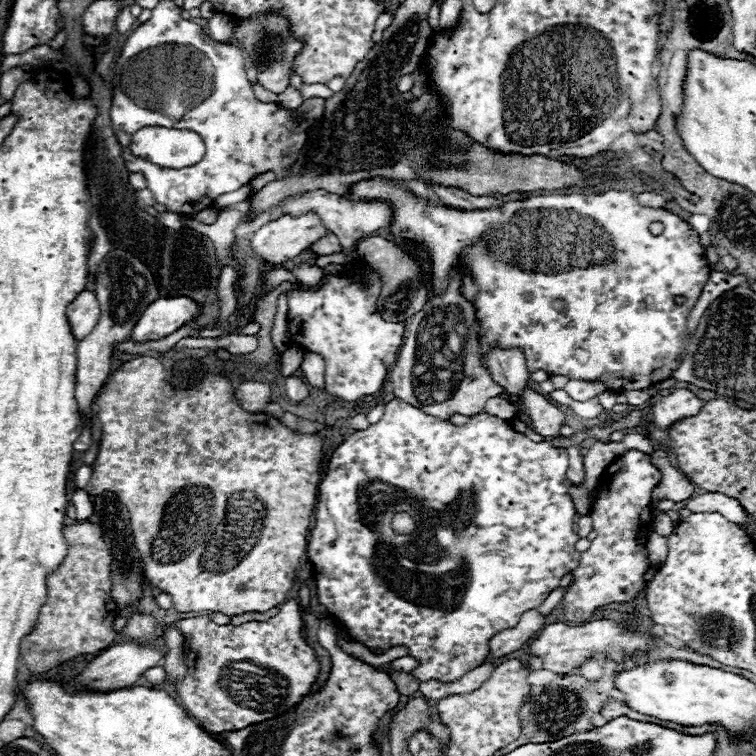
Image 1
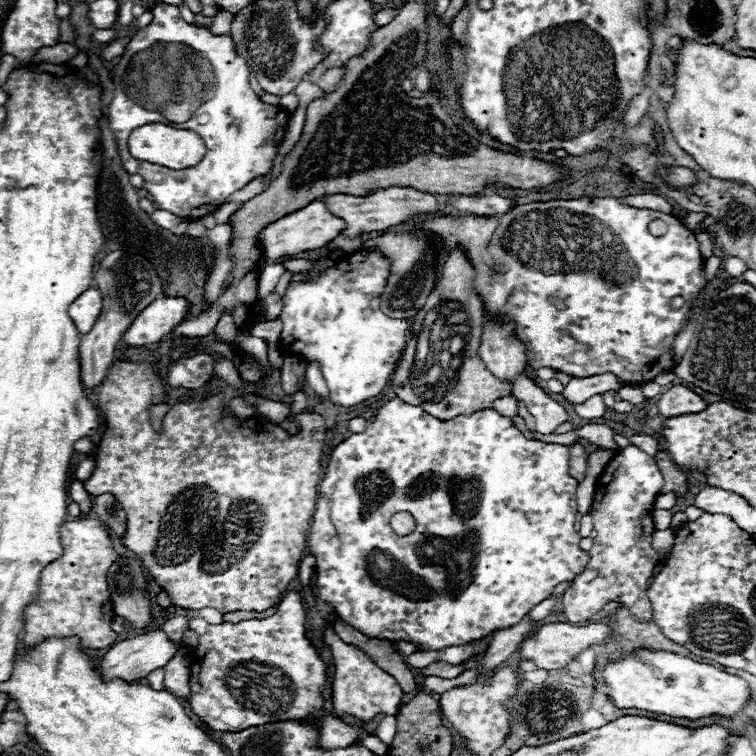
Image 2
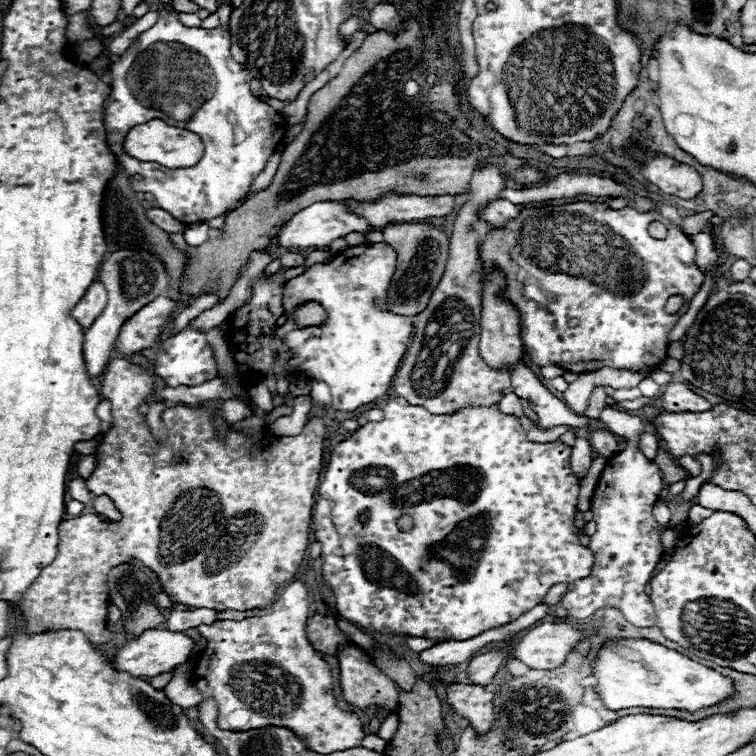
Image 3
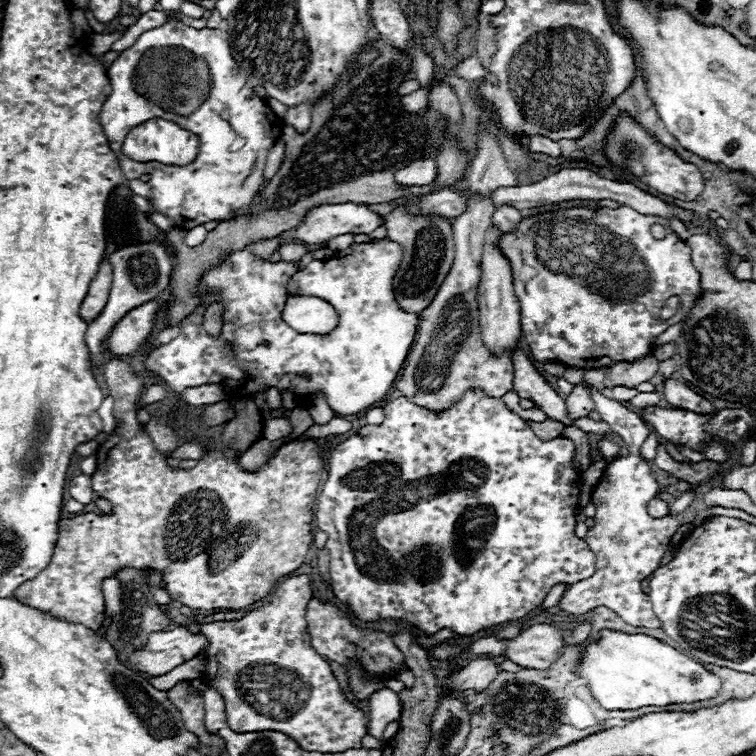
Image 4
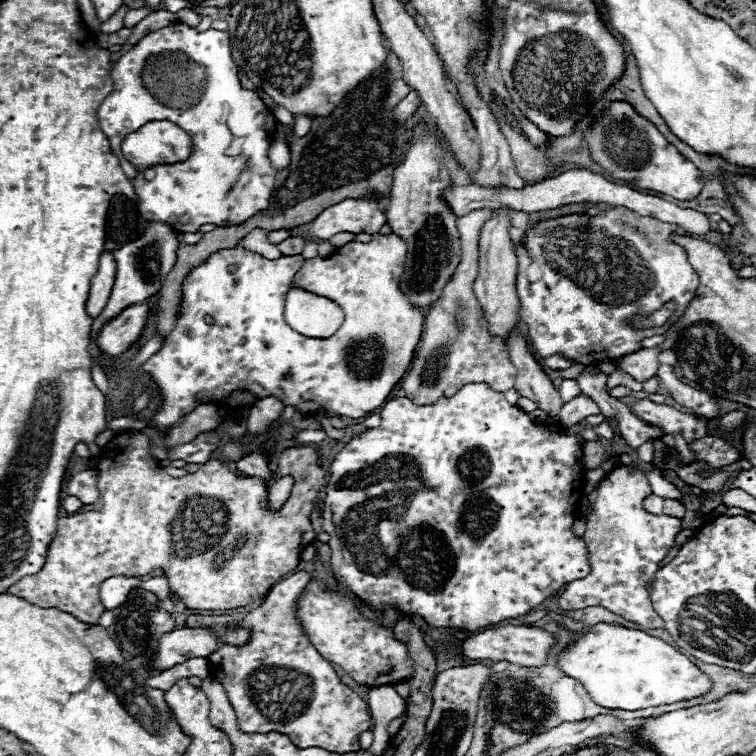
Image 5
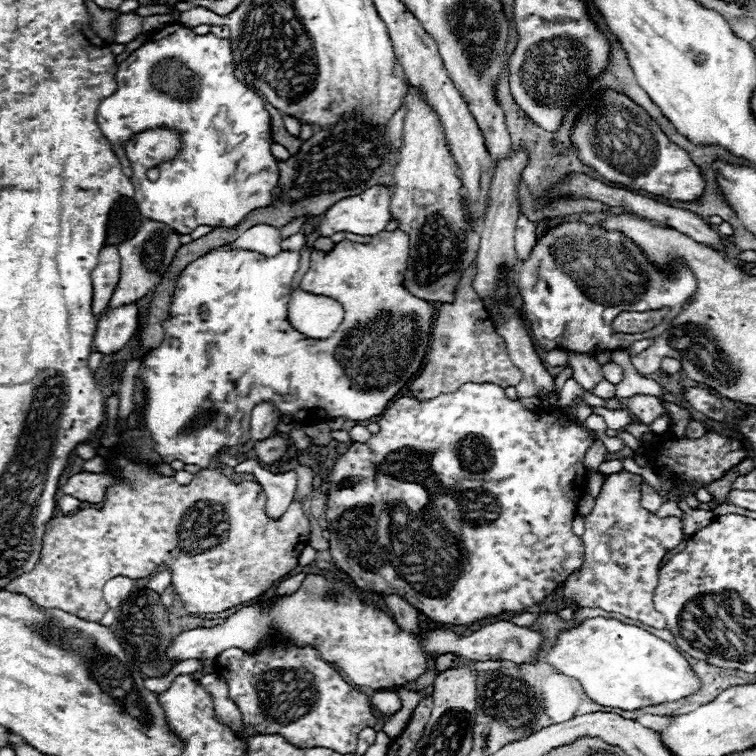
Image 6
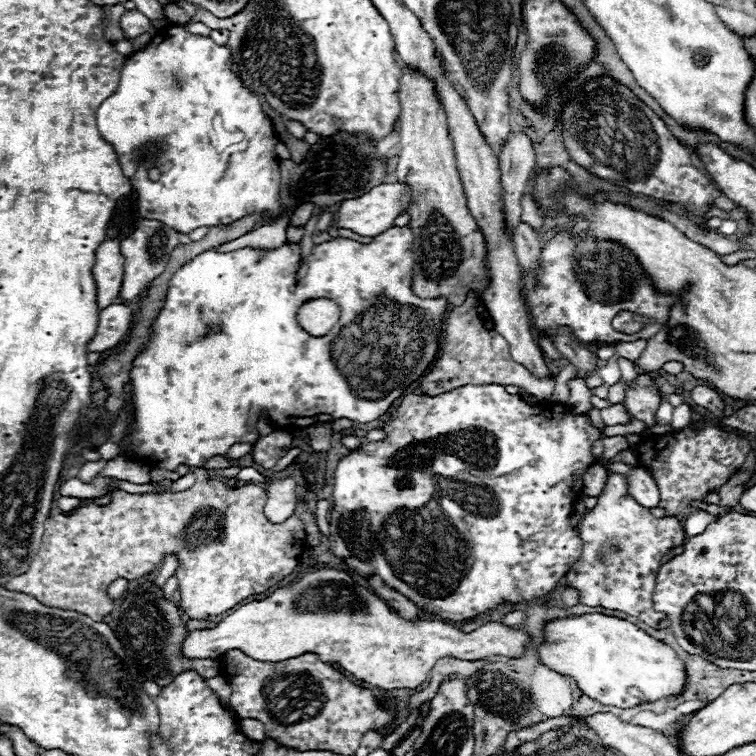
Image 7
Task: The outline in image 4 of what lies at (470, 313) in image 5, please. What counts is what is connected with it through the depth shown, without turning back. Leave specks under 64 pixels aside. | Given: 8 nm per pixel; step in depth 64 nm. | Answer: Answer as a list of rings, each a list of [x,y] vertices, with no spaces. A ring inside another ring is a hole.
[[[470,200],[468,210],[452,220],[456,258],[432,304],[420,312],[420,328],[410,348],[408,362],[396,378],[396,388],[416,406],[444,410],[456,404],[468,388],[484,388],[488,396],[504,396],[512,390],[514,366],[510,354],[494,356],[482,342],[476,286],[480,282],[480,260],[484,232],[492,222],[490,200]]]

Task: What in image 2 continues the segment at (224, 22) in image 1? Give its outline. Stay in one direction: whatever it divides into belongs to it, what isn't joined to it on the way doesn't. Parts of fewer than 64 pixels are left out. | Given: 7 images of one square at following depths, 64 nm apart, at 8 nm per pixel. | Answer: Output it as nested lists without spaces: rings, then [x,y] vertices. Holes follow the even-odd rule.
[[[218,10],[216,22],[210,26],[210,30],[216,32],[216,34],[228,34],[230,32],[230,24],[232,24],[232,14],[228,14],[224,10]]]

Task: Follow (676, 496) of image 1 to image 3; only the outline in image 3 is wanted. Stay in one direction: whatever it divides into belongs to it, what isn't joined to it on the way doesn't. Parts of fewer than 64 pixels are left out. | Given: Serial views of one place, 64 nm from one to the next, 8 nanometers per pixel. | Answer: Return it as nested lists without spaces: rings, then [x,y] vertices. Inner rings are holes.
[[[658,450],[658,456],[654,458],[654,462],[656,462],[658,468],[662,470],[664,482],[668,482],[668,484],[674,484],[674,482],[678,482],[678,480],[688,480],[688,478],[690,478],[688,470],[684,470],[682,466],[678,466],[678,464],[672,460],[672,456],[670,456],[668,452],[664,452],[664,450]]]

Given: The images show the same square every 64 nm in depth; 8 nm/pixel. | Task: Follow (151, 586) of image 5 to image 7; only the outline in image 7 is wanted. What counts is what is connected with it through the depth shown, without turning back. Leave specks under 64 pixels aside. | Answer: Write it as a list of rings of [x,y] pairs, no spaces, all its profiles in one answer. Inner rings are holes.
[[[168,554],[168,556],[162,560],[160,570],[156,572],[156,584],[162,586],[162,584],[176,572],[176,568],[178,568],[178,558],[176,558],[176,554]]]

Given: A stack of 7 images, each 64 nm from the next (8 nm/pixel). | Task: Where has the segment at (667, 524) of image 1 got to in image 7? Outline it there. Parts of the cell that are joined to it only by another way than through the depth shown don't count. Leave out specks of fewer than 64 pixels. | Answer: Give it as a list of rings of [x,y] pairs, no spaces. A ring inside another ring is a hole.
[[[622,462],[616,464],[608,464],[606,466],[608,472],[618,472],[622,476],[626,476],[628,480],[628,494],[644,508],[656,508],[660,502],[660,492],[654,484],[654,480],[650,478],[650,474],[642,468],[630,468]]]

